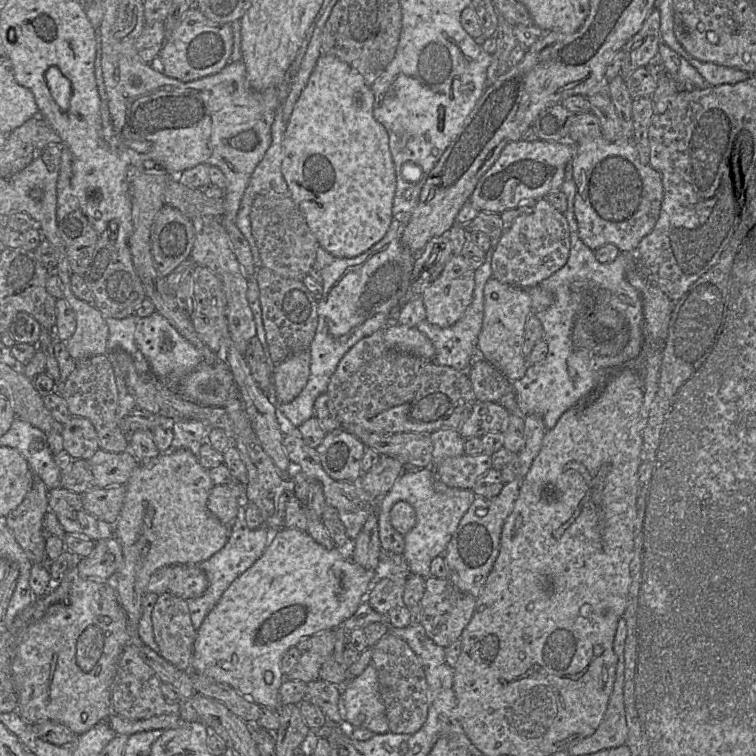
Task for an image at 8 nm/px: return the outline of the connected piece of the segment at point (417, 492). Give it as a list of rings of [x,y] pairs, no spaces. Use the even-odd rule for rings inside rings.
[[[433,466],[426,468],[406,468],[394,482],[391,490],[379,500],[379,539],[381,548],[389,547],[388,525],[390,511],[398,501],[408,502],[416,512],[416,524],[405,536],[404,558],[411,574],[427,579],[431,576],[430,565],[437,556],[445,553],[457,527],[475,500],[473,489],[448,487],[435,478]]]

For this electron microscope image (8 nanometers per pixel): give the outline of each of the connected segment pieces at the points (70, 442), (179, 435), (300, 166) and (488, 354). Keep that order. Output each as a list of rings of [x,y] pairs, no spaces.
[[[73,415],[70,421],[62,425],[63,446],[73,459],[88,460],[100,449],[96,429],[88,418]]]
[[[197,420],[176,421],[173,427],[174,440],[171,451],[188,449],[199,459],[200,448],[206,442],[206,438],[212,429],[214,428],[205,426]]]
[[[322,54],[289,115],[283,138],[282,174],[291,198],[319,245],[339,258],[353,258],[378,243],[392,222],[396,171],[386,128],[373,115],[374,94],[364,77],[346,62]]]
[[[491,277],[484,287],[484,318],[478,338],[481,357],[497,368],[510,382],[524,377],[528,358],[524,357],[524,329],[532,314],[531,298],[527,289],[513,287]]]

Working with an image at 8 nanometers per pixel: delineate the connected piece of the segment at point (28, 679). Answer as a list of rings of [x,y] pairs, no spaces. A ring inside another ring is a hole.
[[[75,566],[52,589],[68,590],[69,603],[59,602],[50,606],[45,615],[18,638],[12,664],[18,713],[26,722],[54,722],[81,735],[99,722],[107,721],[112,713],[111,689],[119,659],[131,641],[129,623],[112,581],[83,579]]]

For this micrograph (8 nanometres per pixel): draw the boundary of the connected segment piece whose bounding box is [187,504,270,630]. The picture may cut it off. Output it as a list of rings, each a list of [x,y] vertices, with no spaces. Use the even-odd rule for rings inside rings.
[[[241,504],[238,508],[236,519],[230,527],[230,535],[224,547],[209,559],[198,564],[206,575],[208,586],[201,596],[187,600],[195,630],[201,626],[204,618],[217,604],[224,591],[262,556],[269,541],[269,529],[266,526],[255,530],[247,526],[245,508]]]

